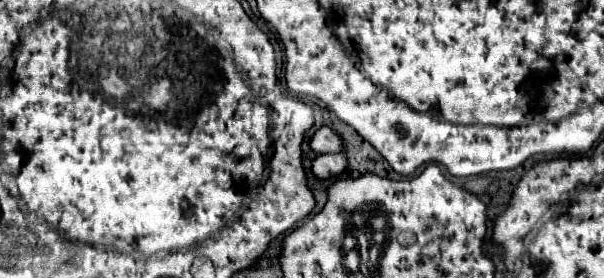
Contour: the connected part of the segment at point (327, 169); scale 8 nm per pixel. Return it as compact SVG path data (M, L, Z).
M336 153L336 155L318 155L312 163L312 173L318 179L330 179L338 177L346 169L346 155Z

